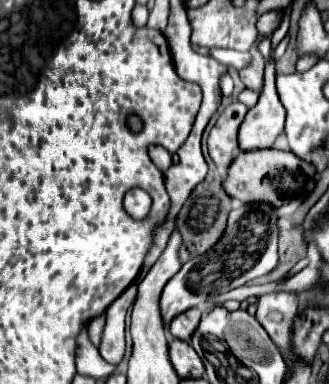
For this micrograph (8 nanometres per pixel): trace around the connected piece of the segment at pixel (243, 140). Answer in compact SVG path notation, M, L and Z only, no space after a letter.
M268 58L264 72L264 90L260 92L260 100L254 108L248 110L238 132L240 148L242 150L272 148L274 140L284 130L284 116L286 110L274 86L274 64L272 58Z

